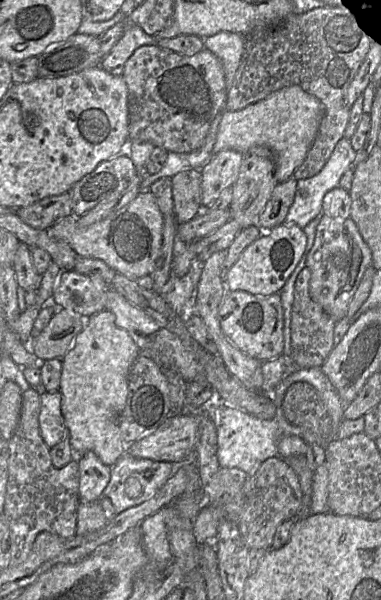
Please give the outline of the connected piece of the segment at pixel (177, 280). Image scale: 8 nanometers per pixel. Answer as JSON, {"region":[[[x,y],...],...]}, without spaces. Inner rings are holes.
{"region":[[[193,261],[189,271],[182,277],[171,276],[164,285],[161,296],[175,313],[185,322],[195,312],[197,285],[201,276],[204,262]]]}

